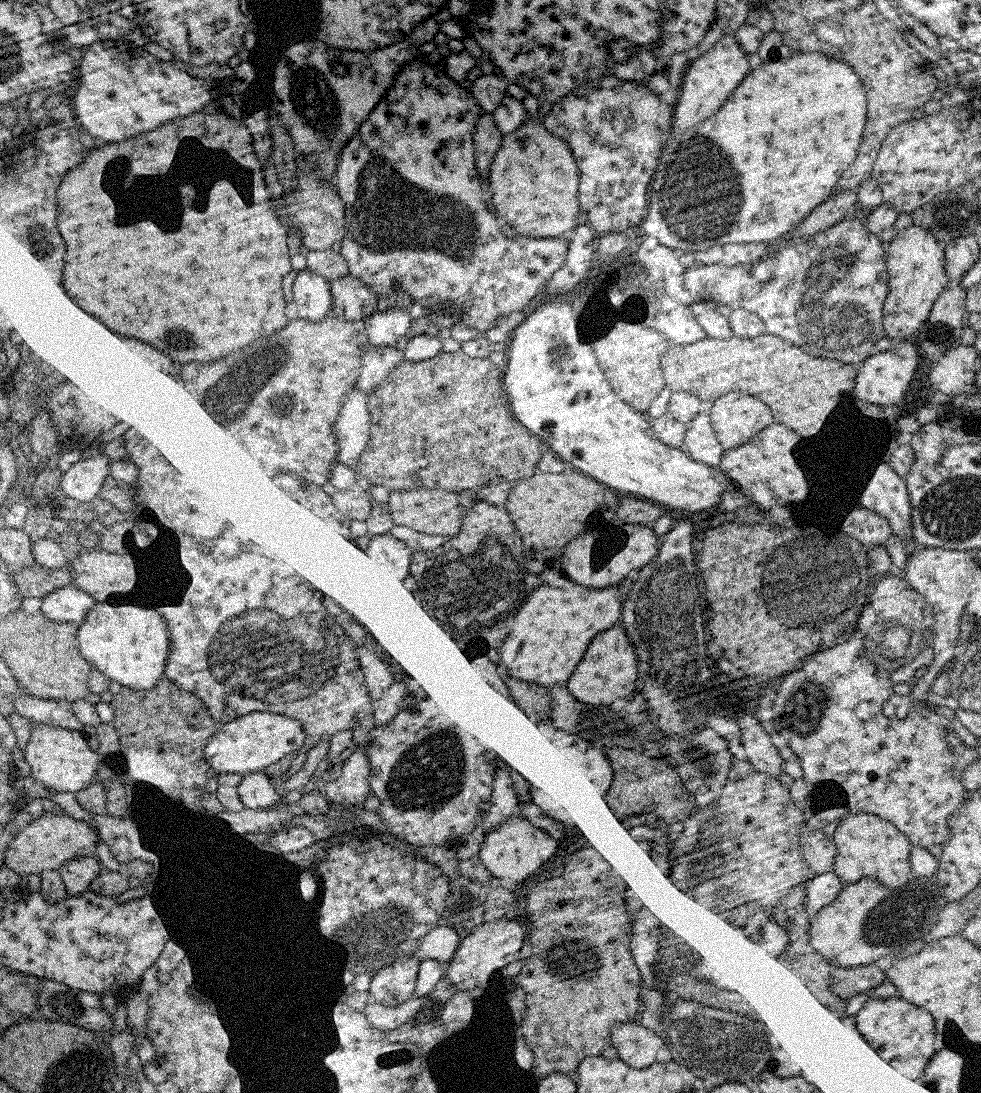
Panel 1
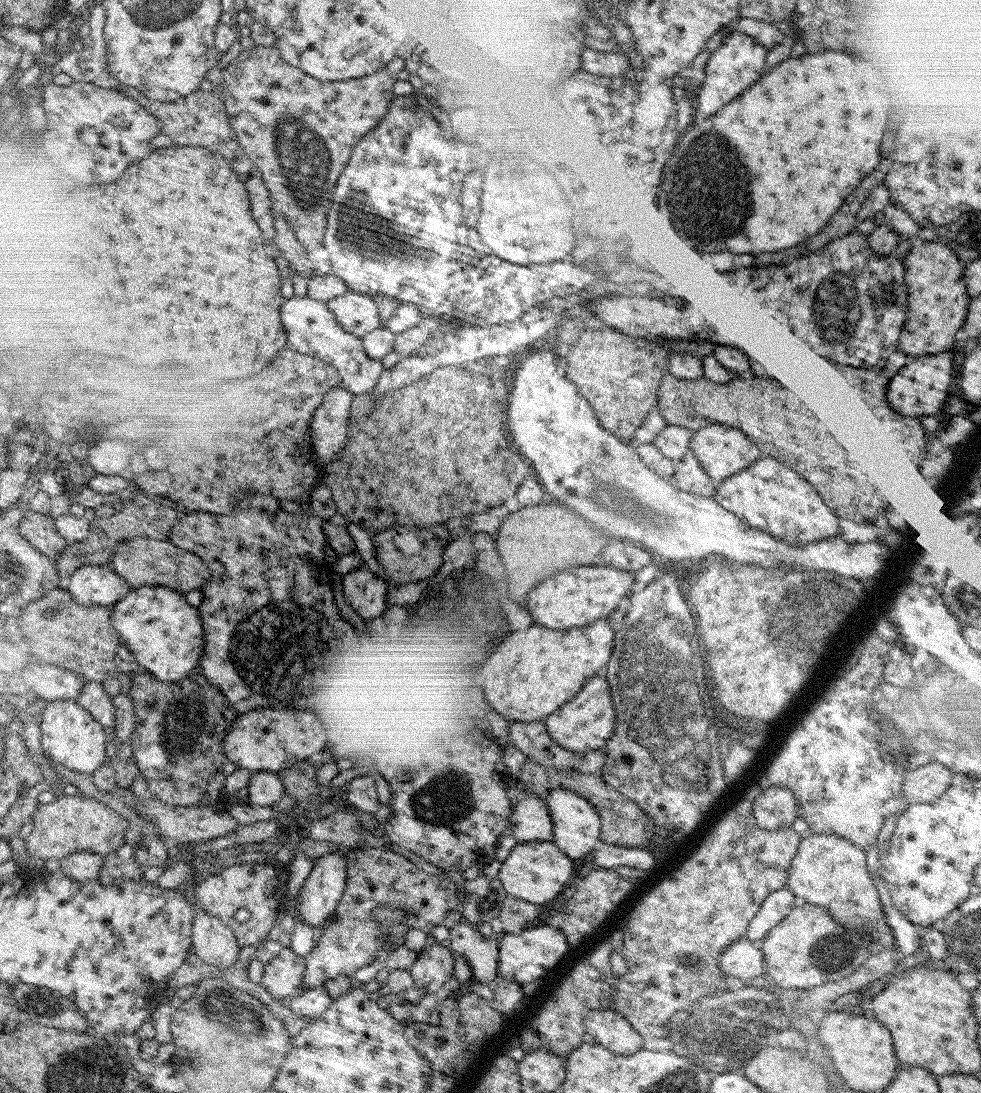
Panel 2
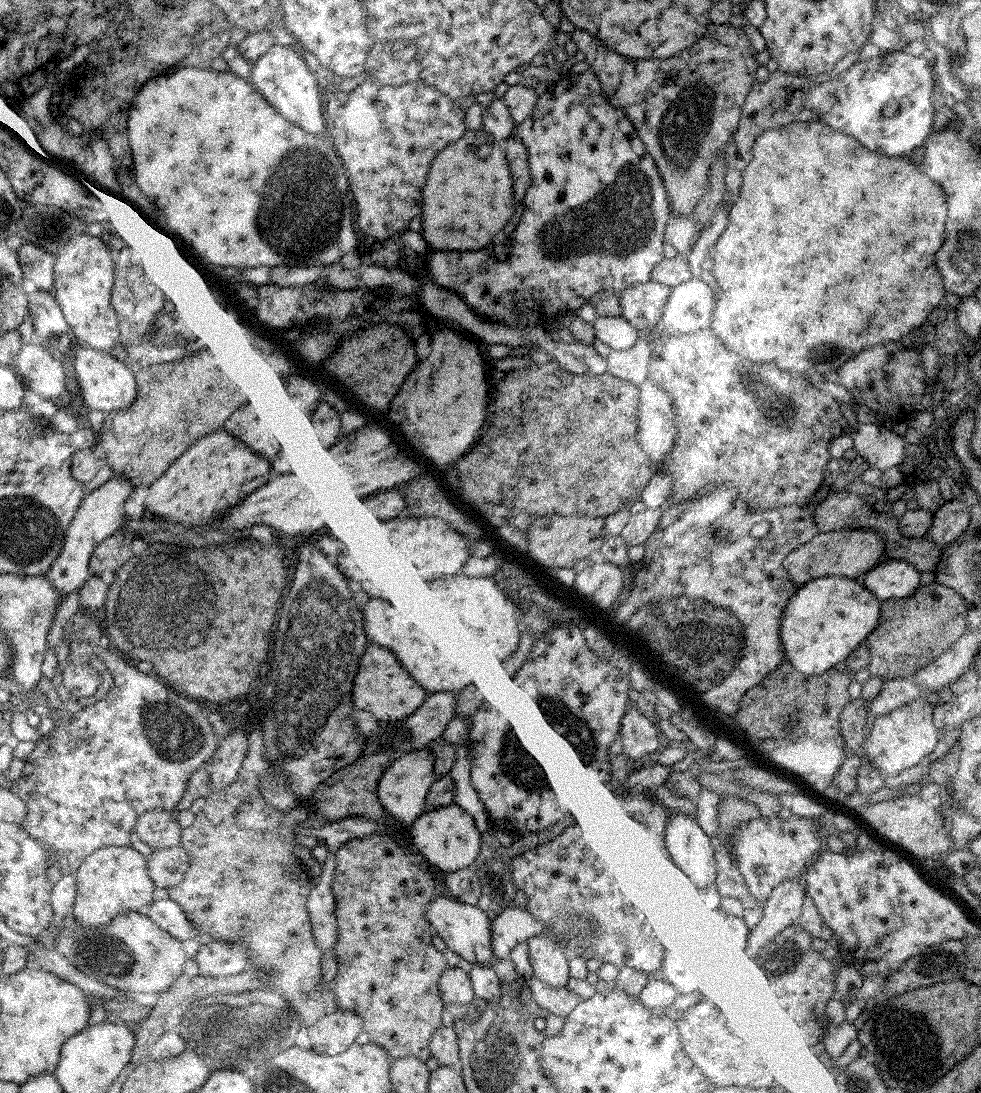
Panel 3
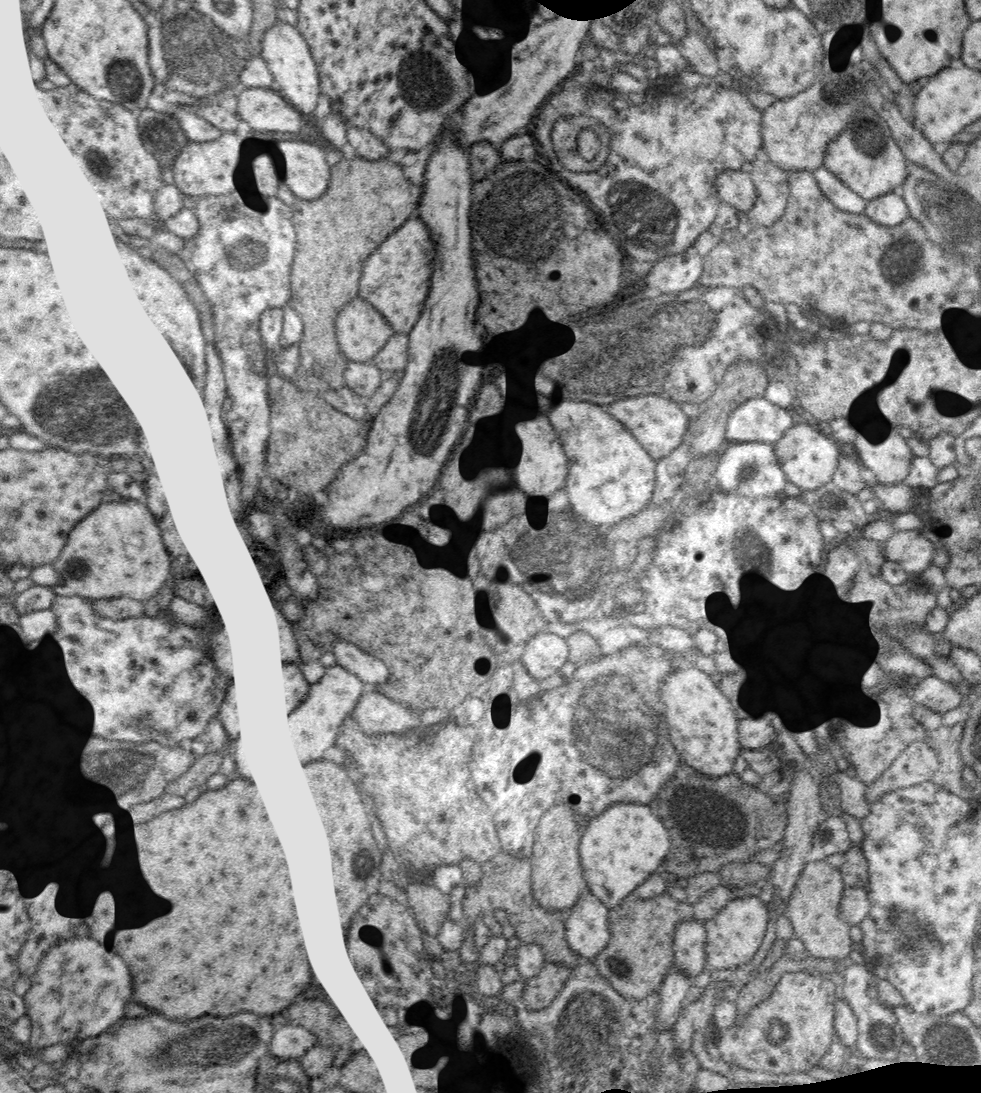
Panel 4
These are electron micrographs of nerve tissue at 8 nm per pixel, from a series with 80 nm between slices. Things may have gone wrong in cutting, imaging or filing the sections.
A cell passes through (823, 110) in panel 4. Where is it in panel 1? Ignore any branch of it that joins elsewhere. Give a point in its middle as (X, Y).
(869, 847)

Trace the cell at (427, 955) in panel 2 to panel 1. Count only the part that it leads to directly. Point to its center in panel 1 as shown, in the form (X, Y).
(393, 985)

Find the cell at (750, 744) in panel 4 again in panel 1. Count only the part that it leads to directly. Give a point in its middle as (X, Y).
(256, 791)

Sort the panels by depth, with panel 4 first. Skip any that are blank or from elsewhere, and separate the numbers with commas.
4, 2, 3, 1

